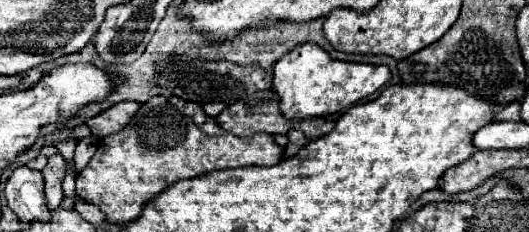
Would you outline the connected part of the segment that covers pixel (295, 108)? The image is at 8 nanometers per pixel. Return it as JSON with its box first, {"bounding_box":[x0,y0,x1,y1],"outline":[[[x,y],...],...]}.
{"bounding_box":[273,42,391,120],"outline":[[[311,42],[295,46],[273,64],[273,90],[279,96],[279,108],[283,116],[289,120],[331,116],[375,94],[385,82],[389,82],[389,78],[391,74],[387,66],[331,60],[323,48]]]}

